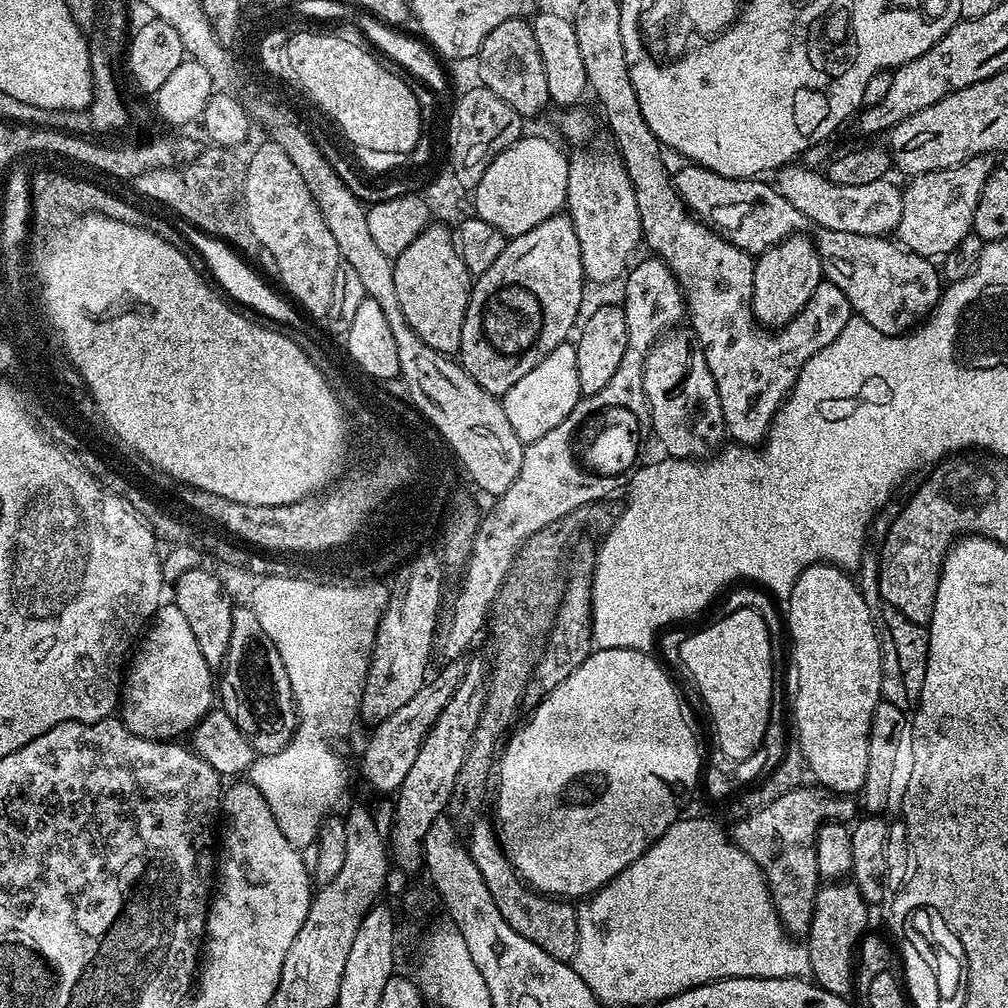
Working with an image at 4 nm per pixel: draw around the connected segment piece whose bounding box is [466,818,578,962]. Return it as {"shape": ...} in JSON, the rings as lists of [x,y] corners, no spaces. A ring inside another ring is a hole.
{"shape":[[[484,818],[477,819],[470,829],[470,836],[467,835],[466,847],[472,855],[474,866],[478,866],[478,874],[482,874],[486,882],[486,890],[490,890],[490,898],[494,898],[494,906],[498,906],[502,918],[506,918],[508,925],[518,930],[522,938],[530,938],[530,942],[542,946],[542,950],[546,950],[546,954],[554,958],[571,961],[578,950],[576,908],[567,899],[542,896],[539,892],[533,892],[508,861],[498,839],[497,829],[489,824]]]}

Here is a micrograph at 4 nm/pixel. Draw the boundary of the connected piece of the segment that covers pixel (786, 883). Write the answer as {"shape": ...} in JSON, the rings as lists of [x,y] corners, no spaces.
{"shape":[[[801,786],[799,788],[791,788],[786,794],[782,794],[778,798],[774,798],[770,802],[770,806],[766,806],[762,810],[758,810],[749,816],[739,817],[739,819],[735,821],[736,825],[733,826],[732,832],[730,828],[730,839],[732,843],[739,846],[746,854],[750,854],[750,858],[754,858],[754,862],[762,870],[764,880],[768,883],[768,892],[772,896],[772,904],[776,908],[776,917],[780,920],[780,925],[784,927],[785,932],[793,938],[807,937],[810,926],[812,925],[812,911],[814,910],[814,902],[816,901],[816,889],[821,887],[822,884],[820,875],[818,874],[818,866],[816,865],[816,835],[818,834],[818,830],[823,826],[823,824],[827,824],[829,822],[839,822],[841,824],[851,825],[858,816],[858,813],[856,813],[856,804],[852,801],[855,799],[853,799],[851,795],[829,792],[827,788],[819,786],[811,787],[812,788]]]}

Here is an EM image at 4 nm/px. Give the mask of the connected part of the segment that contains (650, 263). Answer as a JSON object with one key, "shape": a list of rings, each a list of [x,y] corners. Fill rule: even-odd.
{"shape":[[[651,259],[644,260],[641,264],[633,263],[623,281],[625,284],[622,307],[626,314],[626,354],[622,354],[622,362],[618,365],[618,370],[614,370],[614,378],[610,378],[610,382],[606,382],[606,386],[602,386],[598,394],[580,399],[574,406],[574,410],[570,410],[570,414],[566,414],[566,418],[562,418],[562,422],[558,422],[558,426],[550,430],[550,434],[542,434],[542,438],[524,446],[522,470],[518,470],[518,478],[514,478],[512,485],[501,496],[495,497],[496,508],[483,513],[472,543],[471,554],[468,556],[468,563],[462,569],[464,577],[460,580],[460,589],[452,600],[452,613],[448,616],[448,625],[445,628],[443,625],[438,636],[438,652],[444,655],[445,661],[460,660],[464,648],[468,647],[472,639],[483,630],[484,624],[486,628],[492,603],[496,601],[498,590],[519,548],[538,530],[550,526],[550,522],[561,520],[562,517],[569,516],[579,508],[595,505],[597,503],[595,500],[610,495],[619,486],[620,475],[635,466],[636,459],[640,456],[640,447],[652,432],[652,415],[644,393],[644,359],[653,344],[665,335],[666,330],[675,329],[679,325],[676,323],[680,319],[683,321],[686,316],[684,291],[676,281],[676,276],[663,260]],[[580,456],[617,456],[620,461],[610,461],[608,468],[584,468]]]}

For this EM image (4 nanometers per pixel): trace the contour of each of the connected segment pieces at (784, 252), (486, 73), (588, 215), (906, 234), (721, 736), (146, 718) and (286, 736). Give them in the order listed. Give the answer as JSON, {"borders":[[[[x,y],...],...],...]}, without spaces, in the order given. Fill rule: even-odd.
{"borders":[[[[793,234],[759,253],[754,260],[752,312],[757,321],[769,330],[783,328],[803,310],[819,286],[822,273],[815,239],[811,235]]],[[[527,19],[507,20],[494,26],[494,30],[490,30],[490,34],[486,34],[482,42],[478,53],[479,60],[479,83],[494,94],[498,94],[502,102],[514,106],[514,110],[521,118],[536,116],[544,107],[549,107],[546,66],[542,64],[540,47]]],[[[588,150],[573,151],[576,153],[571,153],[568,161],[566,208],[578,234],[578,246],[582,246],[585,277],[591,283],[593,280],[596,284],[608,284],[611,280],[619,281],[625,275],[626,265],[633,259],[632,251],[641,247],[638,198],[634,194],[628,171],[615,151],[584,151]]],[[[987,155],[971,156],[952,168],[938,168],[933,172],[919,172],[904,184],[902,214],[898,240],[920,256],[929,258],[954,250],[972,232],[974,210],[980,201],[982,186],[994,167]]],[[[740,609],[728,615],[721,615],[721,620],[700,628],[696,633],[688,634],[681,646],[683,671],[692,675],[704,704],[708,707],[708,716],[712,719],[712,728],[716,731],[715,747],[726,758],[741,760],[750,758],[758,750],[770,722],[771,680],[774,653],[771,650],[771,634],[767,624],[754,609]]],[[[174,602],[161,603],[146,631],[139,637],[138,647],[122,681],[119,719],[142,738],[172,742],[183,732],[184,735],[191,733],[213,708],[213,669],[208,667],[206,658],[202,658],[202,650],[198,650],[198,642],[182,610],[178,610]]],[[[251,606],[233,607],[232,625],[230,626],[230,650],[224,662],[222,675],[218,680],[218,700],[222,703],[225,714],[235,720],[238,730],[252,744],[253,753],[260,756],[273,756],[278,754],[288,745],[290,738],[296,732],[298,713],[296,699],[292,697],[290,678],[286,674],[286,666],[282,666],[282,654],[274,646],[270,638],[266,638],[266,630],[258,622],[257,616]]]]}

